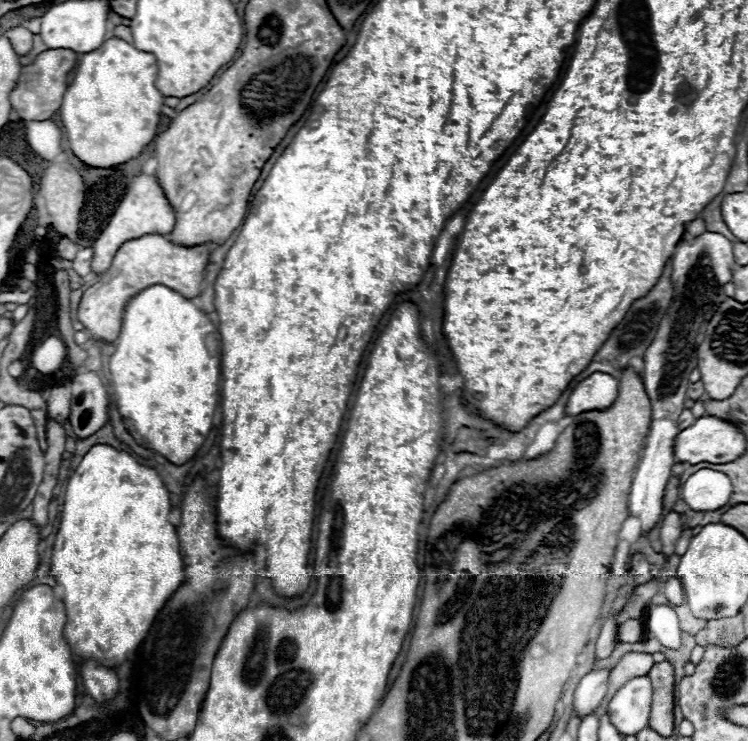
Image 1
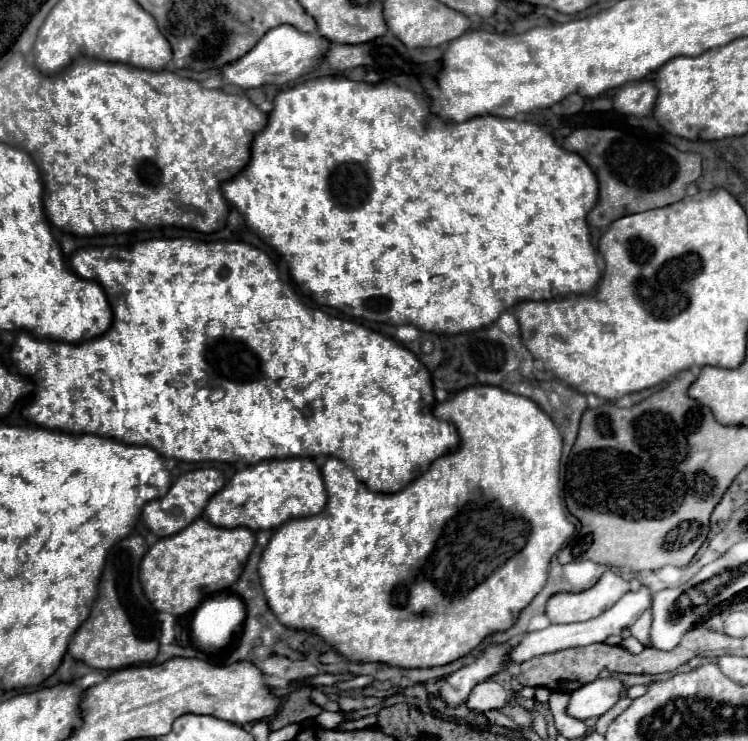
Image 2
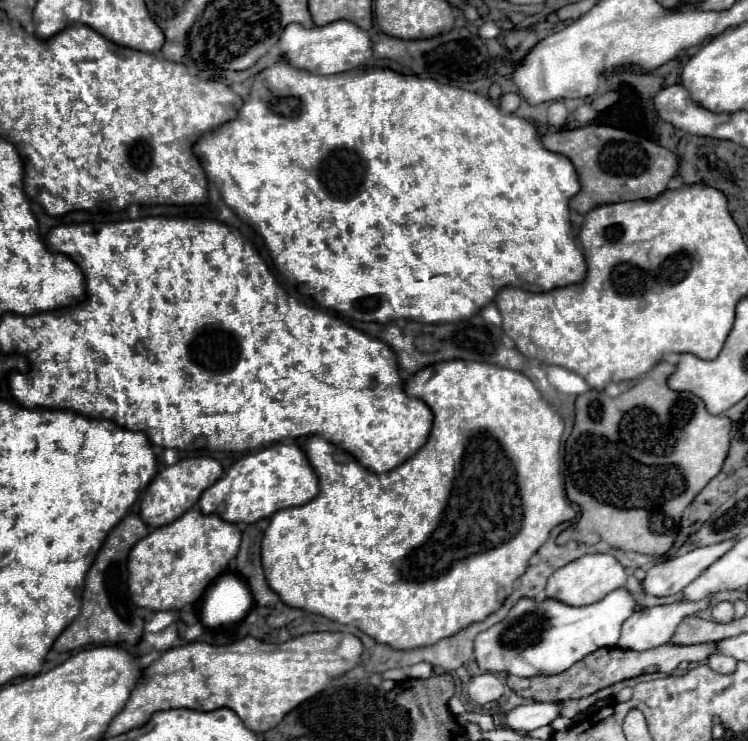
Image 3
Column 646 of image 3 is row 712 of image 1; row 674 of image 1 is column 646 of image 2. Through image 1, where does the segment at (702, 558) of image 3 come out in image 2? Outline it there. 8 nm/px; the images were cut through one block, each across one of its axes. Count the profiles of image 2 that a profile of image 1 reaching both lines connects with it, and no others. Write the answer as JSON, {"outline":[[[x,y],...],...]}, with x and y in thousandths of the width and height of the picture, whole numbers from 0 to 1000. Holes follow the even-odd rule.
{"outline":[[[856,791],[850,799],[837,799],[818,821],[805,826],[797,834],[789,834],[783,839],[767,839],[767,842],[738,842],[719,853],[706,853],[682,880],[682,896],[698,896],[701,891],[709,891],[711,885],[754,877],[754,874],[770,874],[770,872],[786,872],[794,866],[807,866],[818,856],[829,856],[834,848],[842,848],[864,821],[872,815],[872,799],[866,791]]]}

